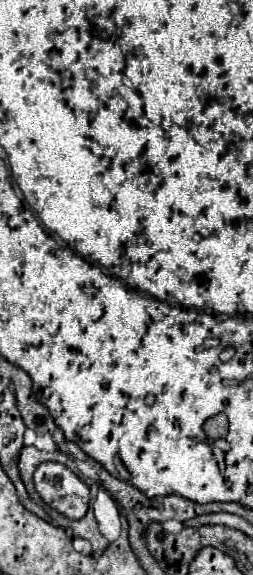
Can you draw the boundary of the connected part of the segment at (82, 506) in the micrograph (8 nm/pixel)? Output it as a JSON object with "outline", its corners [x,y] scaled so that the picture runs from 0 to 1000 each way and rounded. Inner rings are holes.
{"outline":[[[174,803],[134,821],[134,845],[166,870],[277,904],[316,904],[348,890],[348,845],[253,807]]]}

